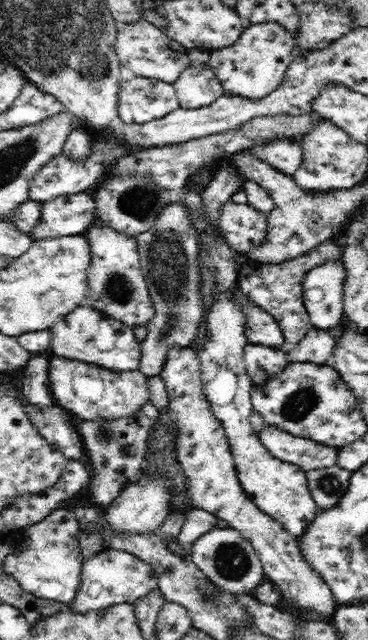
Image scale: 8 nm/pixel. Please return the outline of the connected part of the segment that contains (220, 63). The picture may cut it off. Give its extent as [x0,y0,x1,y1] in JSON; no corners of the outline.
[207,24,296,101]

